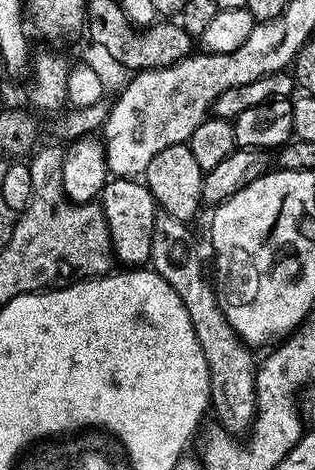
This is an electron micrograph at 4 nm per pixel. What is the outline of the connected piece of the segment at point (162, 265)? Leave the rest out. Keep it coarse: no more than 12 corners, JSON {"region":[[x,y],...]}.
{"region":[[157,213],[151,269],[183,300],[216,425],[256,417],[254,351],[227,324],[190,223]]}

